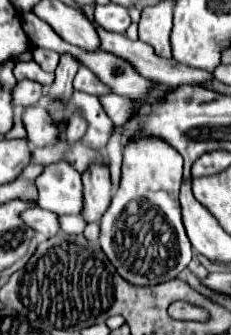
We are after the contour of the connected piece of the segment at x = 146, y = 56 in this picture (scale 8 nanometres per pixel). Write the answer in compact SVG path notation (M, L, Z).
M98 29L100 35L100 49L110 51L112 55L118 55L120 59L130 61L136 71L156 83L164 83L168 87L180 87L180 85L204 85L208 81L214 81L214 75L202 69L186 67L176 63L174 59L162 59L154 55L154 49L140 41L130 41L126 35L120 33L108 33L106 29Z

